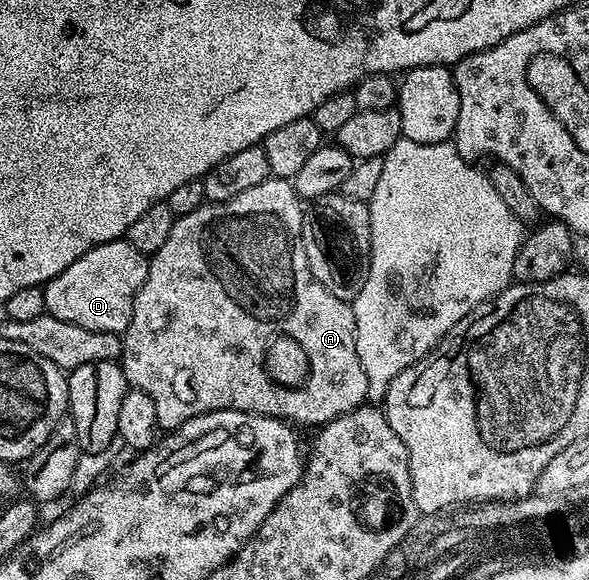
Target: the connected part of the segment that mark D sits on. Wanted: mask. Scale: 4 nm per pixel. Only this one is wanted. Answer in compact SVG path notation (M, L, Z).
M126 238L114 239L89 249L89 253L77 257L77 261L69 265L69 269L57 273L57 277L50 279L43 287L46 314L57 317L57 321L69 321L69 325L81 325L81 329L116 333L126 331L133 317L133 301L147 276L148 262L148 256L141 254Z

